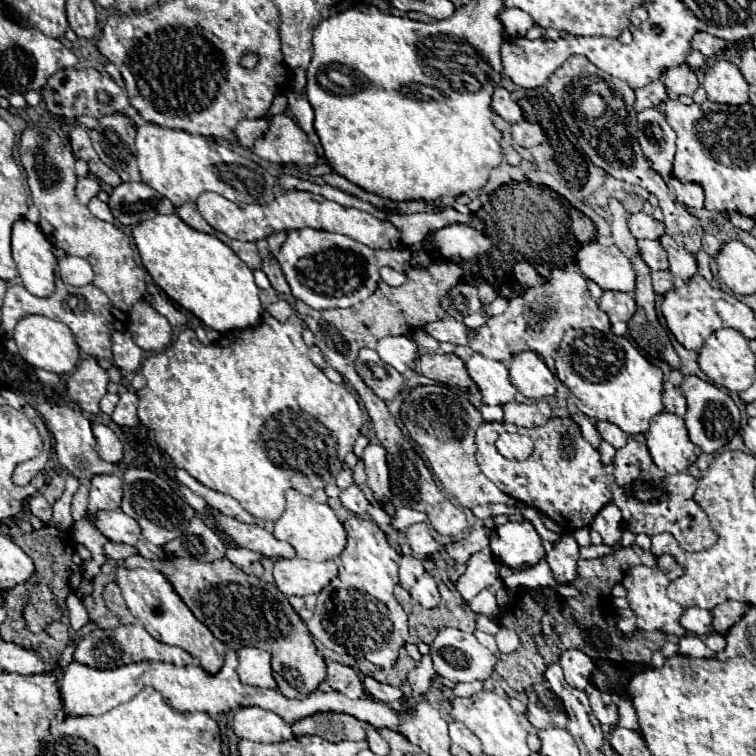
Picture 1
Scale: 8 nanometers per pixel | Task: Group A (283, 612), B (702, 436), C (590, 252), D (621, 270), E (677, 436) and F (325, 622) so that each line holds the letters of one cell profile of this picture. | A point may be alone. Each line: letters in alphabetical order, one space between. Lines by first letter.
A
B
C D
E
F

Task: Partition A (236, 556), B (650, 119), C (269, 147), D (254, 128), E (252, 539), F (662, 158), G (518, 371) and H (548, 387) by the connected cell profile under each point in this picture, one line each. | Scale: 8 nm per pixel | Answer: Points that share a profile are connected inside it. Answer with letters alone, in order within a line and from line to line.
A
B F
C
D
E
G H

